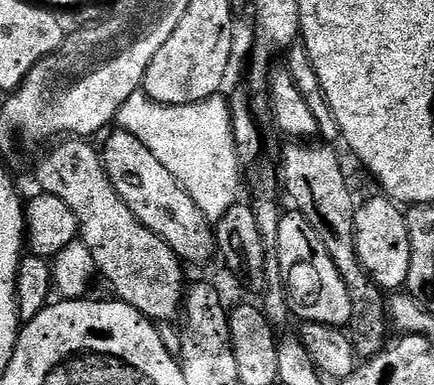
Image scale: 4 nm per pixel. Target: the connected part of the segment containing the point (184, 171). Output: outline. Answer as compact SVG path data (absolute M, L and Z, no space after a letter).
M141 90L122 102L118 124L123 131L137 136L146 150L174 174L186 194L194 198L194 206L210 222L220 220L241 199L242 163L235 145L229 101L223 95L211 96L197 104L155 104Z

